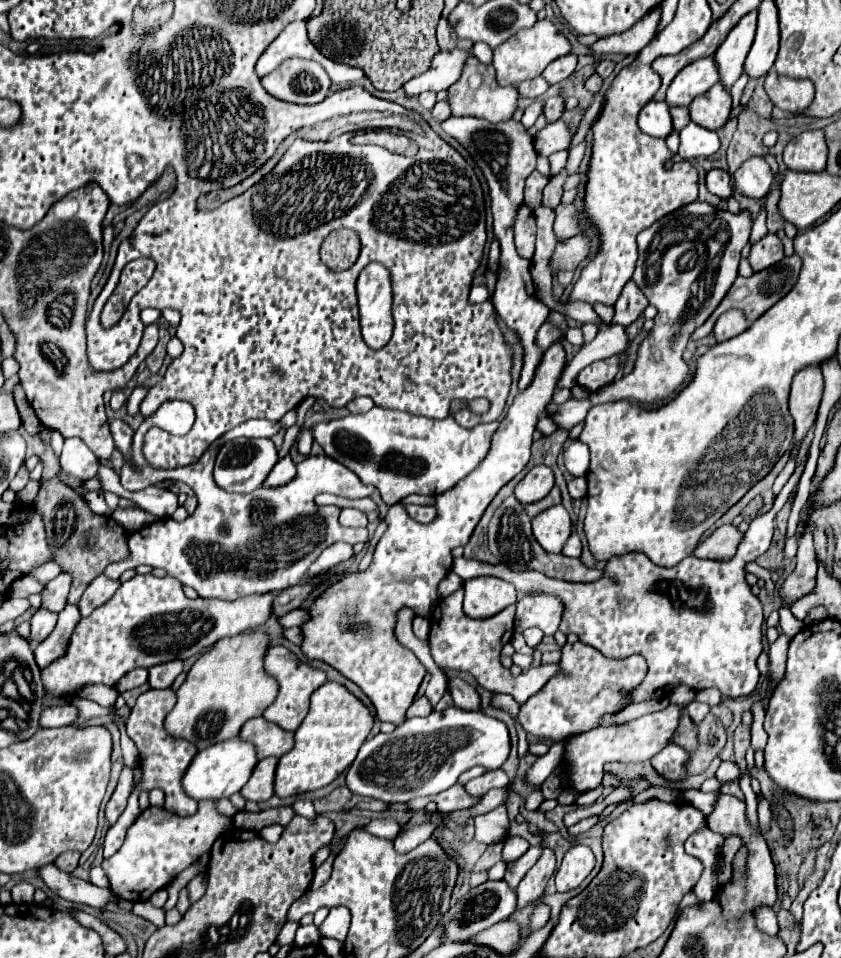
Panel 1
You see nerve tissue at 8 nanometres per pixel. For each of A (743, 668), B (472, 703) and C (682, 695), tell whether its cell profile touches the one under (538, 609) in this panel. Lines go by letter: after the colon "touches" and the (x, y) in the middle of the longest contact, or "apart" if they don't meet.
A: touches (555, 595)
B: apart
C: apart

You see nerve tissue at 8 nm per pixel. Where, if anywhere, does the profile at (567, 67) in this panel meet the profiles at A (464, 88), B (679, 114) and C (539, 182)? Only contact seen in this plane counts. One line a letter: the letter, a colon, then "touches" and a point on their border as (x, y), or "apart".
A: apart
B: apart
C: apart

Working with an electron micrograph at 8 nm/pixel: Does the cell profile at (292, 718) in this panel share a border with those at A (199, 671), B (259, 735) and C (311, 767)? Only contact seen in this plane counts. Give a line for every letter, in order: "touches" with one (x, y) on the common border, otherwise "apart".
A: touches (273, 677)
B: touches (277, 724)
C: touches (309, 704)

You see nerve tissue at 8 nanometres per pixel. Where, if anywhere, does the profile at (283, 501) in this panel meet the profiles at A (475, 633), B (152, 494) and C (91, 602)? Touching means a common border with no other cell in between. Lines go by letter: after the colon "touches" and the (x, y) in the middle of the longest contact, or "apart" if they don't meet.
A: apart
B: touches (150, 512)
C: touches (110, 577)

